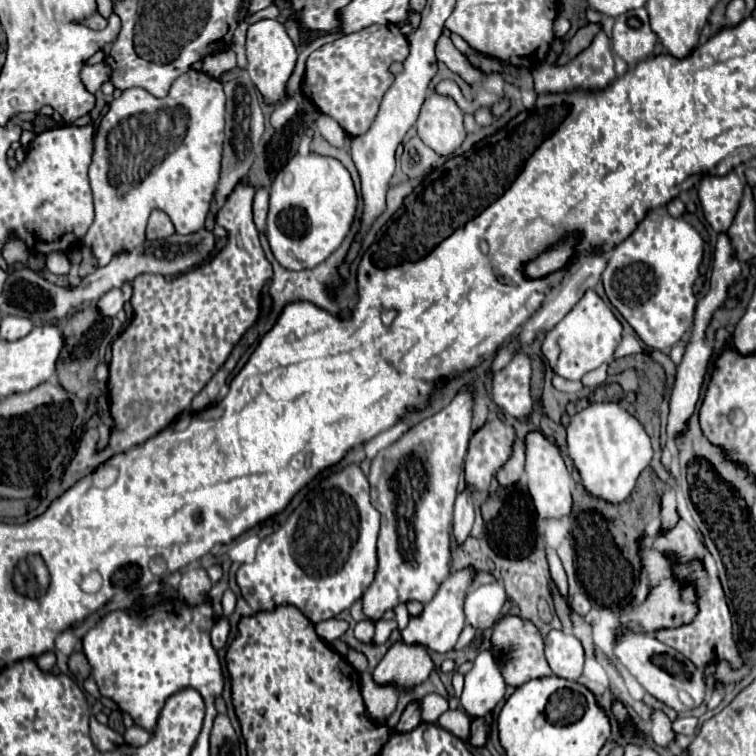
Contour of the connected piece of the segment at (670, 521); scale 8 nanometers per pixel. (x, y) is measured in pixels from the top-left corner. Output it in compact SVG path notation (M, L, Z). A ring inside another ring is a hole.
M674 488L668 490L662 496L662 518L660 518L660 530L668 530L670 526L674 526L674 522L678 522L678 510L676 510L676 492Z

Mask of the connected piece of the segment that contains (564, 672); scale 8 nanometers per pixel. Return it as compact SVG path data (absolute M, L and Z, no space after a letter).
M550 630L544 638L546 660L552 672L566 680L578 680L584 666L584 650L576 636L564 634L562 630Z

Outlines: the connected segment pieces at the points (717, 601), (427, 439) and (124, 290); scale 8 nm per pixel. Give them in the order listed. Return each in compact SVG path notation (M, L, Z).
M694 562L690 566L676 566L674 568L676 576L682 580L682 582L694 582L698 586L698 596L700 596L700 612L698 616L694 618L692 624L688 626L680 626L680 628L666 628L666 630L658 630L654 636L672 646L674 650L678 650L680 654L684 654L686 658L690 658L698 668L704 668L708 666L710 662L720 662L720 660L728 660L734 668L742 666L742 658L738 654L738 648L734 644L734 638L732 638L732 618L730 618L730 610L728 610L728 604L726 604L726 598L724 598L724 592L722 592L722 586L720 586L720 580L714 580L716 576L708 574L704 570L704 566L700 562Z
M462 386L454 400L444 406L434 416L412 426L404 432L396 442L380 450L370 464L368 482L372 490L372 506L380 512L380 536L378 536L378 568L372 584L364 592L364 614L370 620L380 620L386 610L392 610L400 602L416 600L416 602L430 602L438 592L440 584L450 574L452 552L450 552L450 526L452 526L452 506L458 494L458 482L462 474L462 462L466 456L468 440L472 434L472 406L474 398L468 386Z
M126 282L126 286L118 288L118 290L110 290L106 292L98 302L96 302L96 308L98 308L98 314L100 316L116 316L116 312L122 310L124 302L130 300L132 296L132 286Z

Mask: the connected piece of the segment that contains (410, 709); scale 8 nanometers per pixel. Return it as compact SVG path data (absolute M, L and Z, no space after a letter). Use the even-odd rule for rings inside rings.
M410 702L400 718L400 722L396 724L394 732L410 732L420 724L420 702Z

